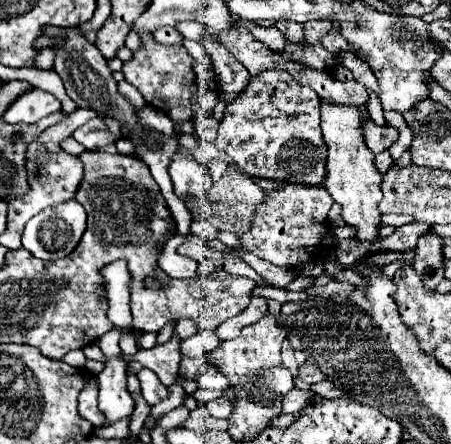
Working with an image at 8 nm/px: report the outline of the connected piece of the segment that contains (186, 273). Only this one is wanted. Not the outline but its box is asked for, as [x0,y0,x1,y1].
[160,235,198,279]

